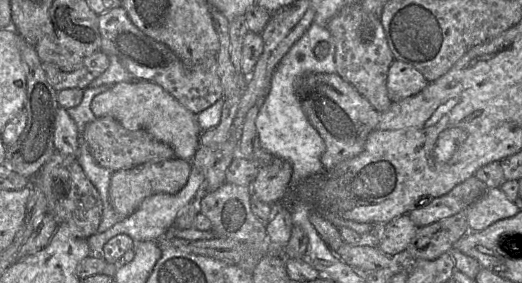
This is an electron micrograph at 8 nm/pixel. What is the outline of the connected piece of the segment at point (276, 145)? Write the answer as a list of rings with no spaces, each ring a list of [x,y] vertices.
[[[312,22],[307,31],[282,57],[273,73],[269,92],[259,108],[255,125],[263,150],[292,165],[292,182],[320,173],[325,143],[308,121],[295,93],[295,82],[306,73],[336,73],[335,42],[326,27]]]

